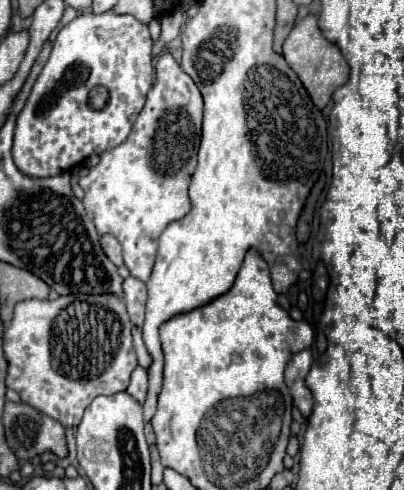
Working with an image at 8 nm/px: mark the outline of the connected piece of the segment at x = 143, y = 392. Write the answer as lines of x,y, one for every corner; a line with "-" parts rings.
137,366
131,374
131,384
127,388
127,394
131,394
139,404
145,402
145,398
147,398
147,372
141,366

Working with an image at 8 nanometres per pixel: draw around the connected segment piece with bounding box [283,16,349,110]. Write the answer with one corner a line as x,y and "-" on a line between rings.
317,16
303,18
291,30
291,34
287,36
287,40
283,44
283,56
285,56
287,64
291,66
291,70
295,70
295,74
299,76
299,80
303,82
305,90
309,92
311,100
315,102
315,106
319,110
323,110
327,106
327,102
331,100
331,94
335,92
335,88
339,88
347,82
349,66
347,66
345,58
341,56
341,52
337,50
337,46
323,38
323,34
317,26

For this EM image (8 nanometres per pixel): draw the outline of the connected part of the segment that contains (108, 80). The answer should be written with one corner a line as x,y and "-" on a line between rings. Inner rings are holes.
85,12
71,20
57,34
51,56
45,62
21,114
17,116
15,138
13,138
13,160
15,166
33,178
47,178
81,164
91,154
101,154
123,144
129,136
129,130
139,116
145,96
153,84
153,56
151,56
151,32
149,24
139,22
131,14
103,12
93,14
-
95,86
105,86
109,90
109,100
101,110
89,106
89,92

